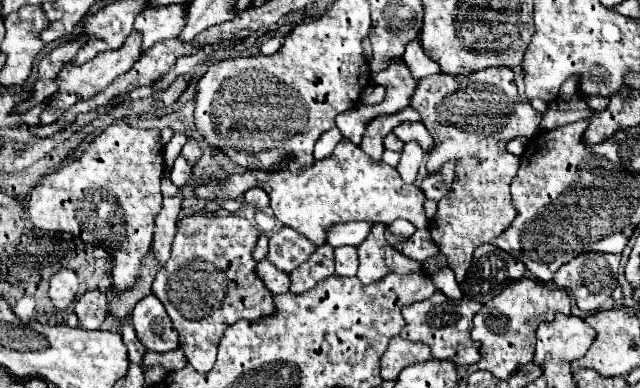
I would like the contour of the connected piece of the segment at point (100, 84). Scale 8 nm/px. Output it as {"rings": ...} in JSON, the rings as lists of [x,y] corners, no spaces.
{"rings":[[[134,31],[134,33],[126,39],[126,43],[124,43],[120,49],[116,49],[116,51],[100,53],[100,55],[96,55],[94,59],[90,59],[88,63],[84,63],[84,65],[80,65],[80,67],[68,63],[68,65],[60,71],[60,75],[56,77],[58,91],[56,91],[56,95],[52,95],[52,97],[48,99],[48,105],[44,107],[44,111],[42,111],[42,115],[40,115],[42,123],[52,123],[52,121],[56,121],[56,119],[58,119],[64,111],[68,111],[76,101],[86,101],[86,99],[98,95],[98,93],[104,91],[104,89],[108,87],[108,83],[112,83],[118,75],[130,71],[132,65],[134,65],[134,63],[138,61],[138,57],[140,57],[140,43],[142,43],[142,39],[140,39],[140,35]]]}

